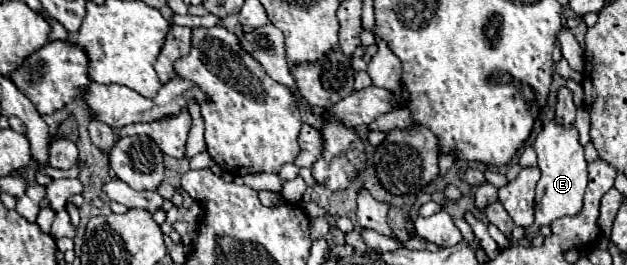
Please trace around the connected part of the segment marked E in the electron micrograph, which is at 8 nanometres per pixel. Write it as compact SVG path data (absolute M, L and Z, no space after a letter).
M545 124L541 134L533 144L537 152L537 168L541 172L537 192L535 192L535 220L531 226L523 228L525 238L533 240L539 234L541 226L551 226L557 218L575 216L583 208L583 192L585 192L585 176L587 176L587 162L583 156L583 146L579 144L579 134L573 126L561 128L559 124Z

